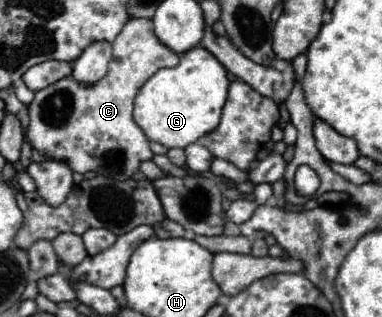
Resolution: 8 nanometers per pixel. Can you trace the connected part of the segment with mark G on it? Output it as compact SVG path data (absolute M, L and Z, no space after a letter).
M193 47L183 53L177 67L159 69L139 89L135 97L133 119L149 141L161 143L167 149L183 149L217 127L227 101L227 89L229 79L225 67L203 47Z

